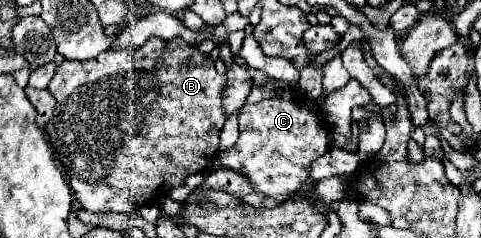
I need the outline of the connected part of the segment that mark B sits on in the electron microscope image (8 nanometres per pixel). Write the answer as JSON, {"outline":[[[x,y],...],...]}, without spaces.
{"outline":[[[186,45],[186,47],[162,47],[162,49],[152,49],[142,53],[142,49],[124,49],[124,51],[104,51],[98,57],[90,59],[90,61],[64,61],[50,85],[48,91],[54,95],[56,99],[56,109],[54,109],[54,117],[46,127],[50,145],[54,149],[54,159],[60,167],[60,171],[64,173],[64,179],[68,181],[70,189],[74,191],[76,199],[80,201],[82,209],[86,209],[88,213],[130,213],[136,211],[138,207],[146,205],[146,203],[158,203],[160,197],[164,193],[168,193],[168,189],[182,185],[184,179],[192,173],[202,173],[212,169],[216,151],[218,151],[218,143],[220,143],[220,131],[222,125],[226,121],[226,111],[222,107],[224,101],[224,87],[226,87],[226,73],[218,73],[210,55],[198,51],[198,47]]]}

